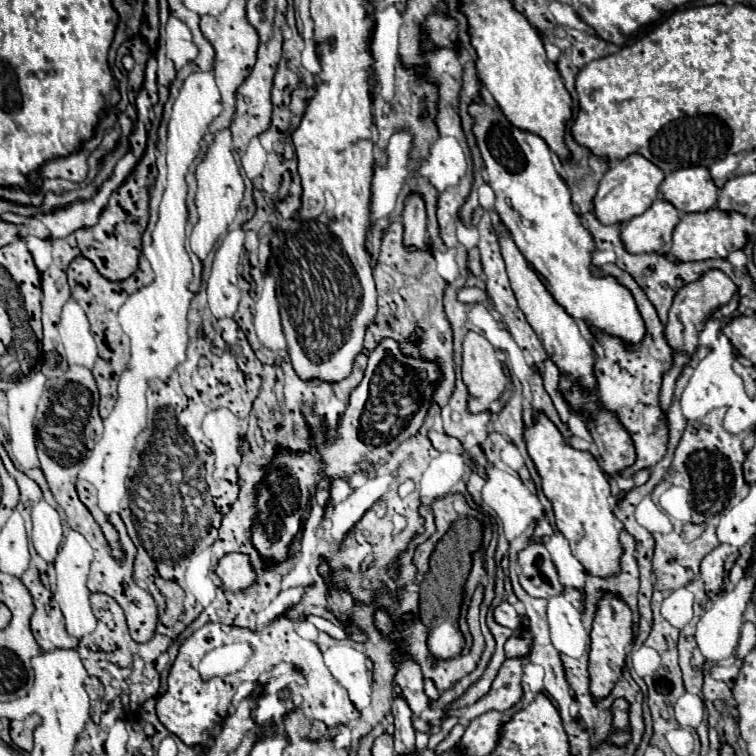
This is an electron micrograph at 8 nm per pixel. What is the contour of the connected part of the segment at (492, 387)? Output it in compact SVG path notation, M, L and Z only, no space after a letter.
M469 332L463 340L463 382L473 396L469 400L471 412L487 410L507 384L497 348L483 334Z

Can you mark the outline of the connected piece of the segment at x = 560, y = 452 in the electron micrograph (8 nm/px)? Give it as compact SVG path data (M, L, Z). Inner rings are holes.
M543 414L535 420L535 426L525 428L525 442L527 452L541 474L543 492L553 504L557 528L569 540L573 556L593 576L617 576L621 572L623 556L623 546L619 542L621 526L611 508L609 482L593 454L567 446L561 432Z

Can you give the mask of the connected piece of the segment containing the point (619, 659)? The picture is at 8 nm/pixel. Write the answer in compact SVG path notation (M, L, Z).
M601 600L597 606L597 616L591 630L591 652L589 652L589 676L591 676L591 694L595 698L603 698L611 692L617 676L621 676L621 668L625 666L625 656L629 652L633 640L633 616L621 600Z

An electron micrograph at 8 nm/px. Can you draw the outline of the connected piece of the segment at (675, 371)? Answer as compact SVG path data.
M707 270L703 272L695 282L685 284L683 288L677 290L675 298L673 298L673 306L669 310L669 322L665 326L665 336L669 340L669 346L673 348L673 368L663 376L663 386L661 386L661 406L667 410L671 400L673 400L673 388L675 388L675 380L679 376L679 372L683 370L683 366L689 362L691 354L697 348L697 336L703 330L703 324L697 324L697 320L701 320L701 316L705 316L705 312L713 312L713 308L719 308L721 304L725 304L725 300L731 300L731 296L735 294L737 286L733 284L733 280L721 272L721 270Z

